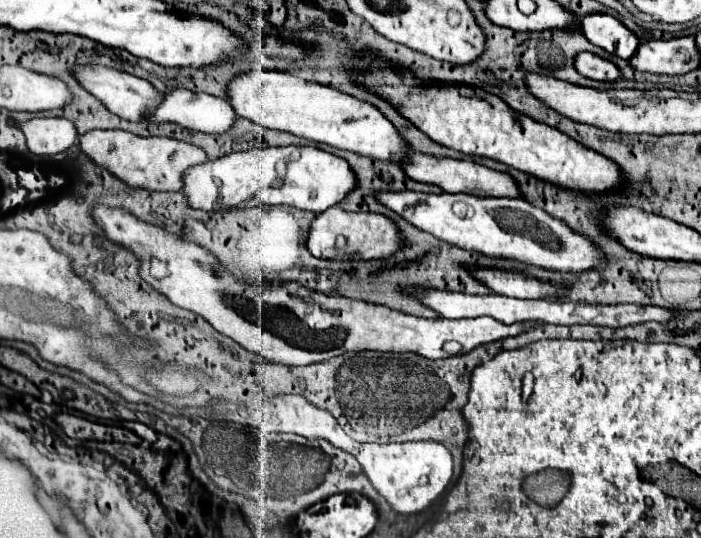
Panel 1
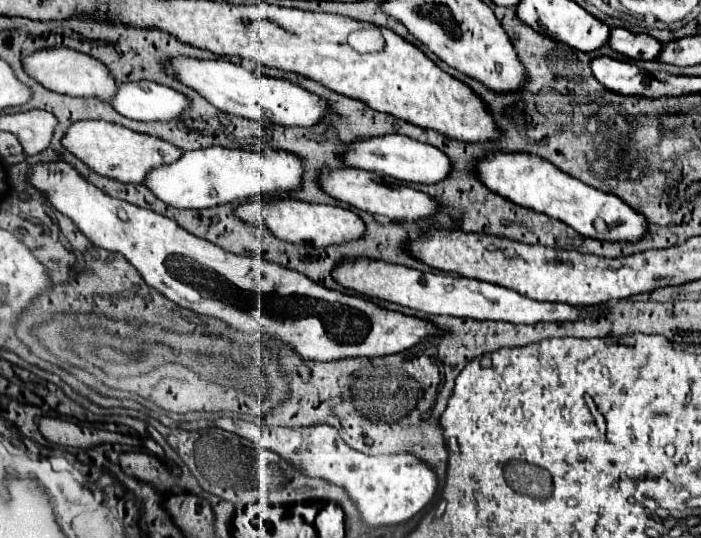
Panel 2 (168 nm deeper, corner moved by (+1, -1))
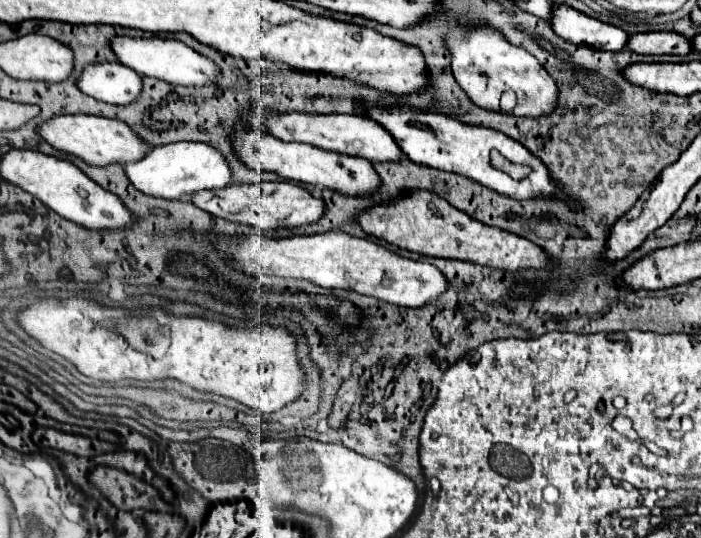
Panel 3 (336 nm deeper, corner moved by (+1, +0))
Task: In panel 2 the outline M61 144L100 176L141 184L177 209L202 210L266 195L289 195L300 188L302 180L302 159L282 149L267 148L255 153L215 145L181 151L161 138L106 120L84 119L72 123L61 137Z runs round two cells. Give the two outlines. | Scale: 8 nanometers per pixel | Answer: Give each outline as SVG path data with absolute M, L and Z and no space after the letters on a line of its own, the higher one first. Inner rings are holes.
M94 119L72 123L61 137L61 144L100 176L142 186L149 170L159 165L169 165L182 154L181 150L161 138L135 132L111 121Z
M211 146L197 150L182 151L175 162L169 165L159 165L149 170L143 186L153 193L159 200L168 206L177 209L202 210L215 205L228 205L238 201L263 198L266 195L283 196L300 188L302 176L302 159L294 153L282 149L262 150L255 153L250 150L232 150L221 146Z

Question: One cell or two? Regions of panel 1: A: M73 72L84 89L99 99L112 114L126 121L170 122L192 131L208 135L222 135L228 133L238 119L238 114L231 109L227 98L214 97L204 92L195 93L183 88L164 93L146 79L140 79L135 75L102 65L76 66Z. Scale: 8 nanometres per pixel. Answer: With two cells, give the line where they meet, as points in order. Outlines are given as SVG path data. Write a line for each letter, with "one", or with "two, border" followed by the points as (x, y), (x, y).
A: two, border (165, 93), (161, 103), (148, 118), (149, 121)

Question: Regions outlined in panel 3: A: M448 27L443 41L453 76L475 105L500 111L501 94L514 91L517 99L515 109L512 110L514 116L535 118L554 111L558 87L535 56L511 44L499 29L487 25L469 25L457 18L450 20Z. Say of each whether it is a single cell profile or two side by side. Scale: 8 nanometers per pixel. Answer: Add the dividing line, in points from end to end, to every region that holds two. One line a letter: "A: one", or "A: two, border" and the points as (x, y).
A: one

